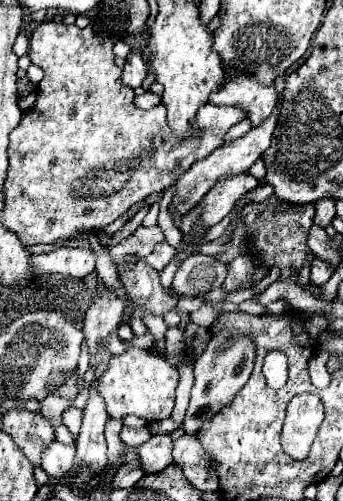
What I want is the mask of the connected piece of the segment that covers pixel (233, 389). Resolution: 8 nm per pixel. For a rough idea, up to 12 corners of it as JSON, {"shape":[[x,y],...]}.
{"shape":[[218,332],[194,364],[184,418],[196,434],[246,384],[256,348]]}

